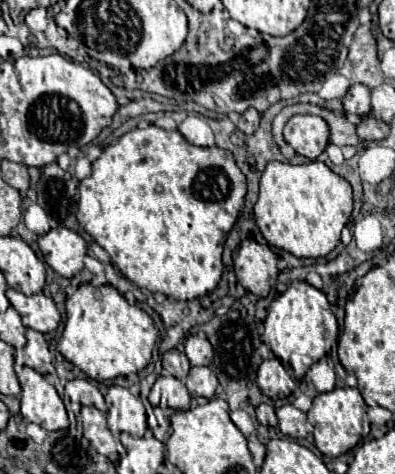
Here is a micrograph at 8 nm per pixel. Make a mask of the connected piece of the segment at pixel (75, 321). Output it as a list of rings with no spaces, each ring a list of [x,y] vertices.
[[[82,284],[66,300],[66,328],[58,342],[58,352],[88,378],[102,382],[144,370],[156,340],[158,330],[152,318],[138,306],[128,304],[114,286]]]

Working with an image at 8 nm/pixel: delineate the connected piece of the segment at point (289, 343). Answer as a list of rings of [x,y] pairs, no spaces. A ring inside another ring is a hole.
[[[292,282],[288,290],[280,294],[268,308],[258,354],[263,359],[268,359],[268,352],[272,350],[274,356],[282,360],[282,364],[290,364],[294,376],[302,380],[308,368],[324,354],[330,353],[331,347],[338,341],[340,328],[330,305],[324,292],[320,292],[318,288],[306,282]]]

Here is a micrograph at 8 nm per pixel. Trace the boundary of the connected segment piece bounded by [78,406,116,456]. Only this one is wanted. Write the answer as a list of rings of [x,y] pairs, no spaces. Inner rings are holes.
[[[82,408],[79,412],[78,419],[84,426],[84,438],[104,456],[110,456],[116,452],[116,442],[108,430],[106,416],[98,408]]]

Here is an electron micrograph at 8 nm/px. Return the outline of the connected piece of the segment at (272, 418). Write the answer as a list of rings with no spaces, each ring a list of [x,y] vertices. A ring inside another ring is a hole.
[[[260,404],[256,408],[256,418],[264,426],[274,426],[274,428],[278,426],[278,420],[276,420],[276,414],[274,414],[274,406],[270,406],[270,404]]]

